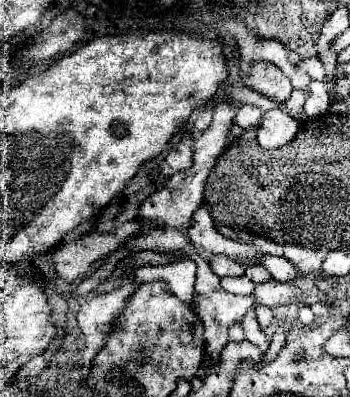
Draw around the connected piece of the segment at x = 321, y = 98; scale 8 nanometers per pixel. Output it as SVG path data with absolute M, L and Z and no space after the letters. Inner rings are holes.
M312 81L310 83L311 96L304 104L304 110L308 117L318 118L327 113L329 108L329 95L323 82Z

